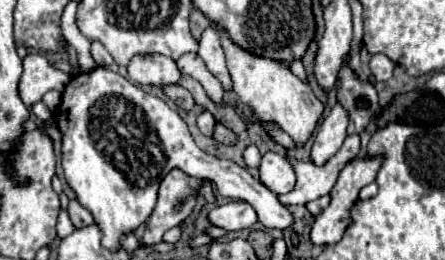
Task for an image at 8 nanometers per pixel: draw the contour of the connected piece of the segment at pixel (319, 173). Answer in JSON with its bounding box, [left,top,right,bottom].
[279,134,359,204]

